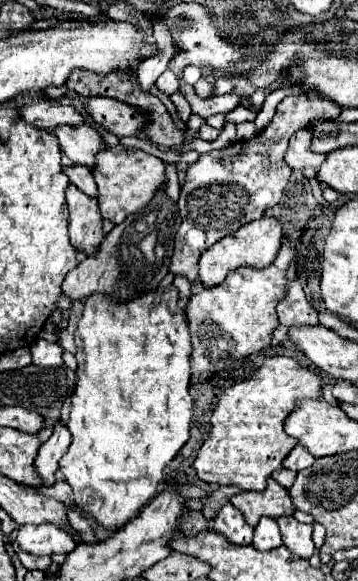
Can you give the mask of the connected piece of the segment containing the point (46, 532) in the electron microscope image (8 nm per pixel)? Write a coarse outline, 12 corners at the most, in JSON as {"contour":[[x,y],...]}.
{"contour":[[54,523],[22,525],[16,541],[32,555],[70,553],[74,539]]}

